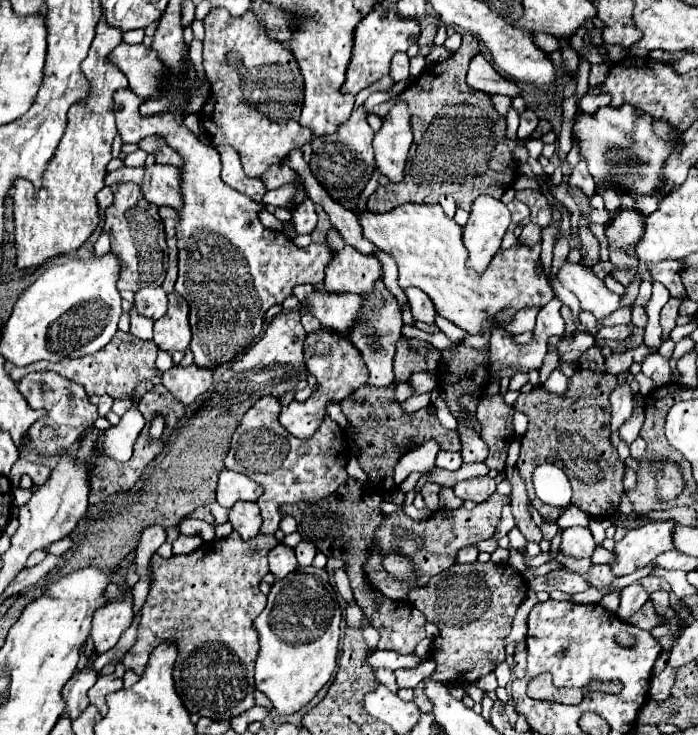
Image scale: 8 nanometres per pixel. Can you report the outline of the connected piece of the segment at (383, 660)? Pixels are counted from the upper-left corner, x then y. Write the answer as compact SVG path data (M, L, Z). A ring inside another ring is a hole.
M376 650L374 654L370 654L368 664L372 668L388 668L388 670L398 670L398 668L416 668L418 664L422 664L426 660L426 656L416 656L416 654L408 654L408 656L400 656L396 652L382 652Z

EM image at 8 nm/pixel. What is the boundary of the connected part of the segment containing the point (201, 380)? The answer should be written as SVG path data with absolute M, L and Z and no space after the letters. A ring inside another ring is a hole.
M196 364L190 366L172 366L162 374L162 384L172 392L182 404L196 402L212 386L212 372Z

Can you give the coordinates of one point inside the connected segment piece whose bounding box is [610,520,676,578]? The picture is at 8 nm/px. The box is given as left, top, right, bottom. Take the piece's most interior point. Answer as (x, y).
(638, 547)

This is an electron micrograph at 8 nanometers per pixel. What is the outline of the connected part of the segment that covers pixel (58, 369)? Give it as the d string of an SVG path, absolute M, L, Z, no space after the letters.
M118 332L112 342L108 342L108 346L104 346L104 350L98 350L96 354L84 356L84 358L74 358L74 360L64 360L64 362L36 362L36 364L28 364L24 368L12 366L10 362L6 362L6 372L10 374L12 380L18 380L30 372L36 370L52 370L80 386L84 386L84 390L88 392L88 396L102 396L108 394L114 400L122 400L122 398L130 398L132 390L138 382L142 380L150 380L158 374L156 370L156 356L158 356L158 346L154 342L144 342L136 336L132 336L130 332Z

